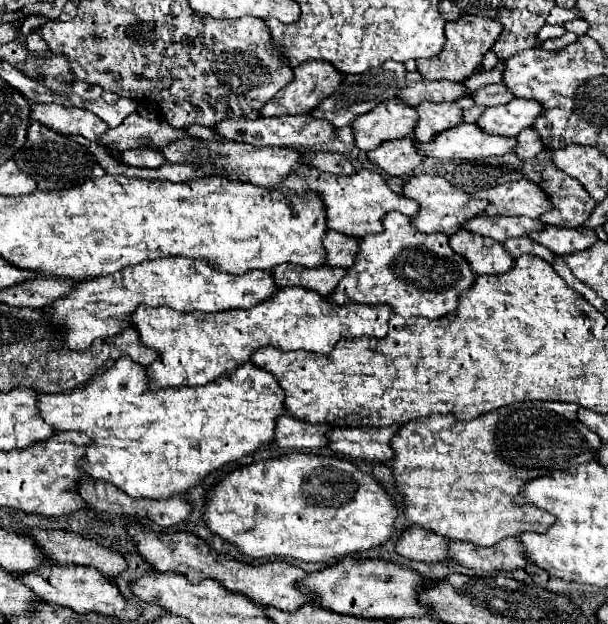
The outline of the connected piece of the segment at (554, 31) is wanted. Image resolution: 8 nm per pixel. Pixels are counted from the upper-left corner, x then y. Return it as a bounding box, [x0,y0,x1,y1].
[536,26,566,48]

